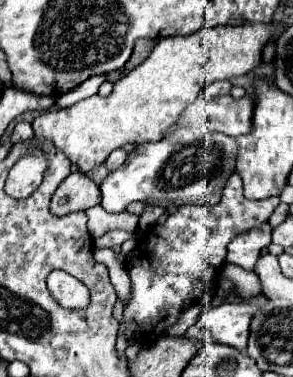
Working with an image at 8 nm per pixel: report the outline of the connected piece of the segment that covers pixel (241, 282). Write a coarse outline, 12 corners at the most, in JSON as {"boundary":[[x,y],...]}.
{"boundary":[[225,265],[221,275],[243,297],[261,291],[255,271]]}

